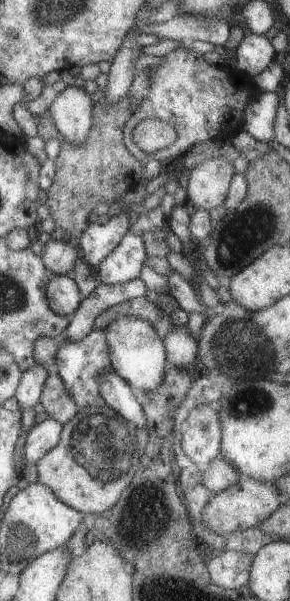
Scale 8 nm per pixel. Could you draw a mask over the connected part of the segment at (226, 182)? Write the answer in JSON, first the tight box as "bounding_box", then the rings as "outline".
{"bounding_box":[185,159,234,211],"outline":[[[207,159],[190,172],[185,200],[191,200],[191,204],[197,209],[208,211],[222,206],[227,198],[231,178],[234,177],[233,163],[227,159]]]}

